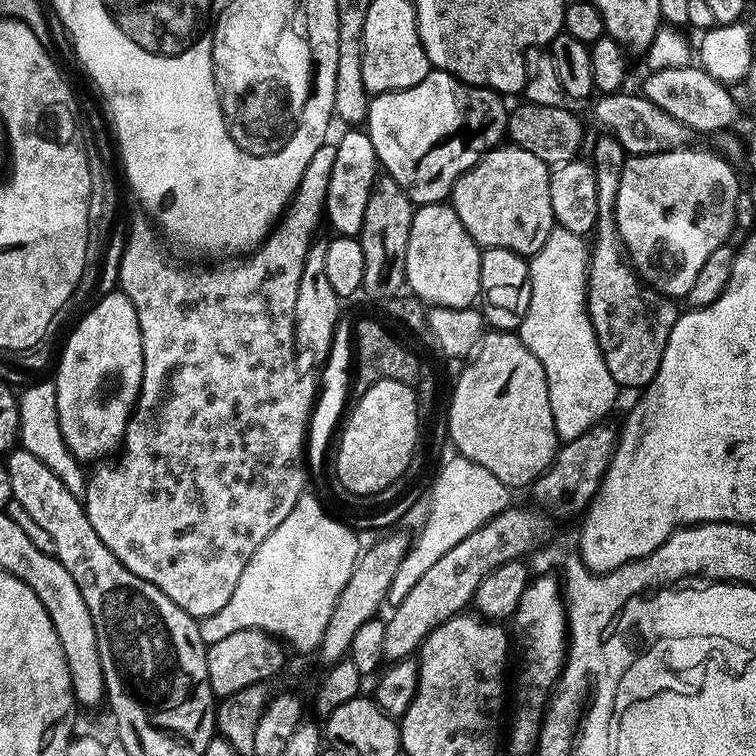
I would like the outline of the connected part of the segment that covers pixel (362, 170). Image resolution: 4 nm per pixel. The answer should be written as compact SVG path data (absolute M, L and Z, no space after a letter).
M348 130L341 140L335 141L334 170L330 173L330 186L326 194L324 211L326 220L332 223L332 232L338 236L359 237L362 218L366 214L366 202L370 190L378 179L378 161L374 142L370 142L367 131Z

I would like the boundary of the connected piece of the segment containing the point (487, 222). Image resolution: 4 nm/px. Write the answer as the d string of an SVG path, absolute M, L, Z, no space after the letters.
M497 146L485 152L470 170L454 182L450 193L452 209L462 218L462 226L481 249L501 248L531 258L542 250L554 226L550 206L549 165L534 158L530 150L515 146Z

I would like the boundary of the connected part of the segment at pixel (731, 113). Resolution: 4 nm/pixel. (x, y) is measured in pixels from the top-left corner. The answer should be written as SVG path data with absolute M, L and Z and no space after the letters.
M692 64L678 66L677 69L658 69L649 71L644 80L642 94L658 106L658 110L664 110L678 122L684 124L689 133L696 132L720 132L728 128L736 120L736 100L731 96L729 89L713 76L705 72L703 67Z

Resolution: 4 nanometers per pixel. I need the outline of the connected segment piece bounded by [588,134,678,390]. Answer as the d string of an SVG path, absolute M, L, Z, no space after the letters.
M600 134L592 144L590 163L594 182L598 182L598 218L594 229L596 241L591 241L588 262L588 313L606 370L610 370L616 385L621 389L643 390L654 374L658 374L670 330L674 330L678 308L672 305L675 303L669 297L649 288L637 276L616 229L614 206L625 159L624 147L610 135Z

